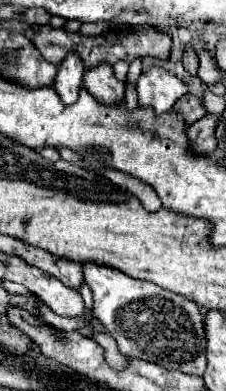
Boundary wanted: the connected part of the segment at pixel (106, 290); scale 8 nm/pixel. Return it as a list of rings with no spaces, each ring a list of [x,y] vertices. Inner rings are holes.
[[[82,263],[84,281],[94,293],[94,317],[116,339],[126,357],[146,359],[188,375],[204,375],[206,369],[206,335],[204,315],[198,305],[182,295],[170,293],[150,281],[136,281],[126,273],[98,265]]]

